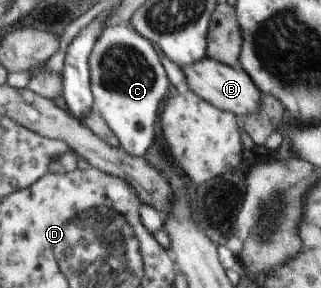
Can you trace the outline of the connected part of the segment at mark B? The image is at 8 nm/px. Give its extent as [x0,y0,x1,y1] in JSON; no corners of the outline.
[180,57,260,117]

